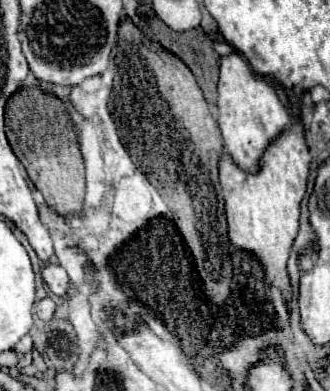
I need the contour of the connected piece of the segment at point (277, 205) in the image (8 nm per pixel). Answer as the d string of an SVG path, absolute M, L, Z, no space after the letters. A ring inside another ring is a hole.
M302 124L290 126L268 150L260 174L244 174L236 170L236 164L224 156L220 160L220 184L226 200L228 236L236 250L250 252L266 272L266 282L276 286L284 302L292 300L292 284L288 276L288 258L300 228L300 202L308 188L312 156L306 148Z

